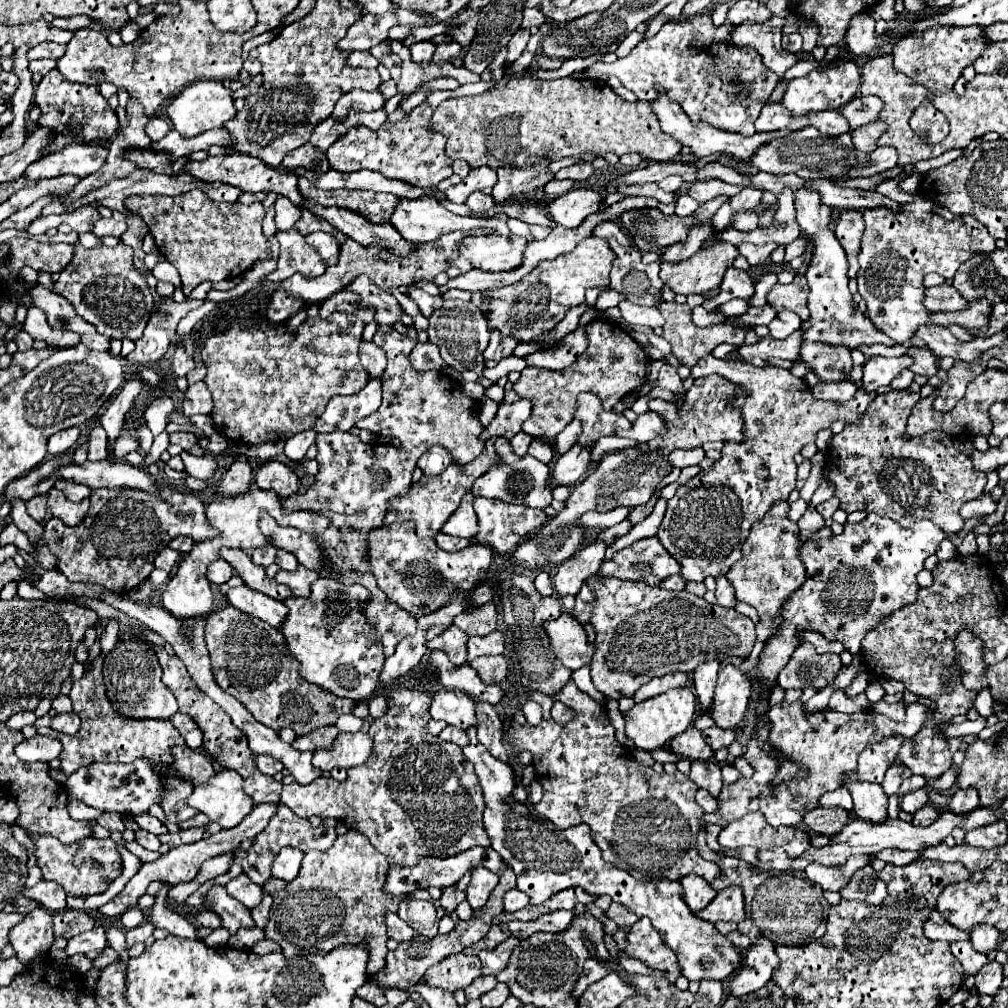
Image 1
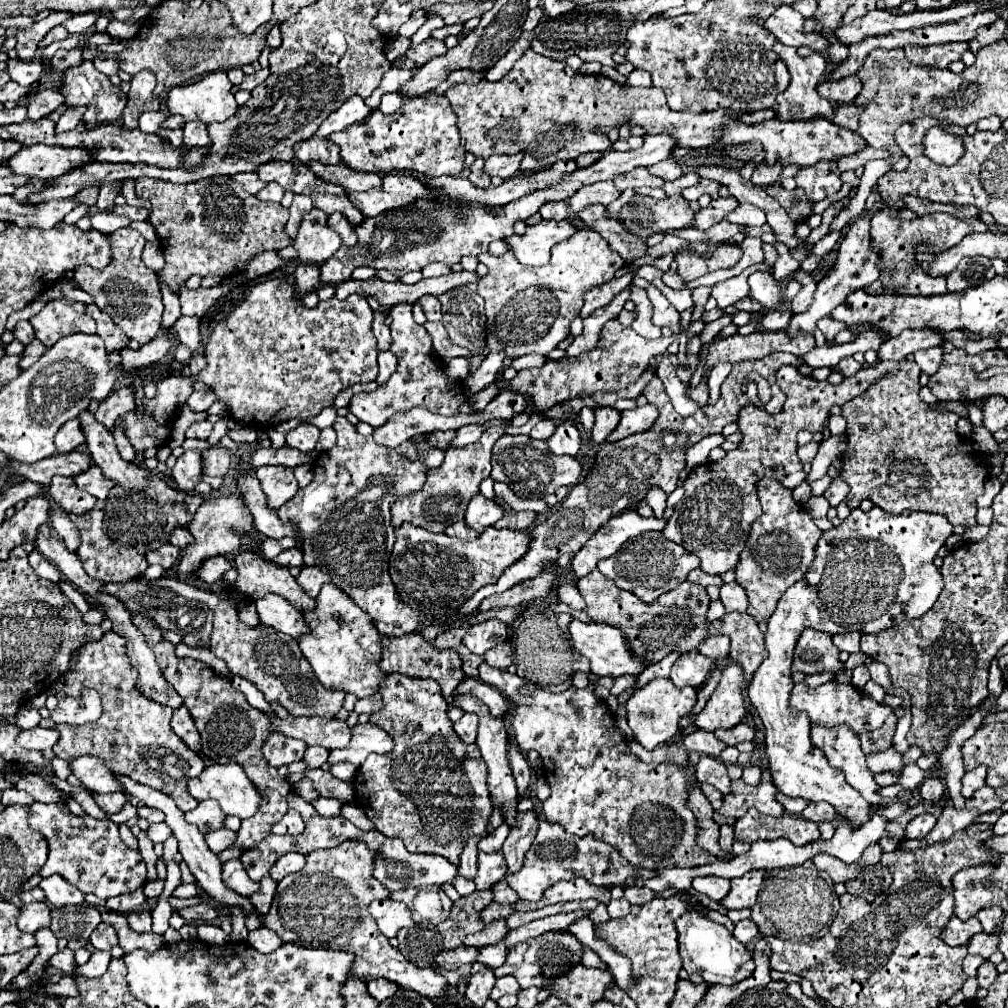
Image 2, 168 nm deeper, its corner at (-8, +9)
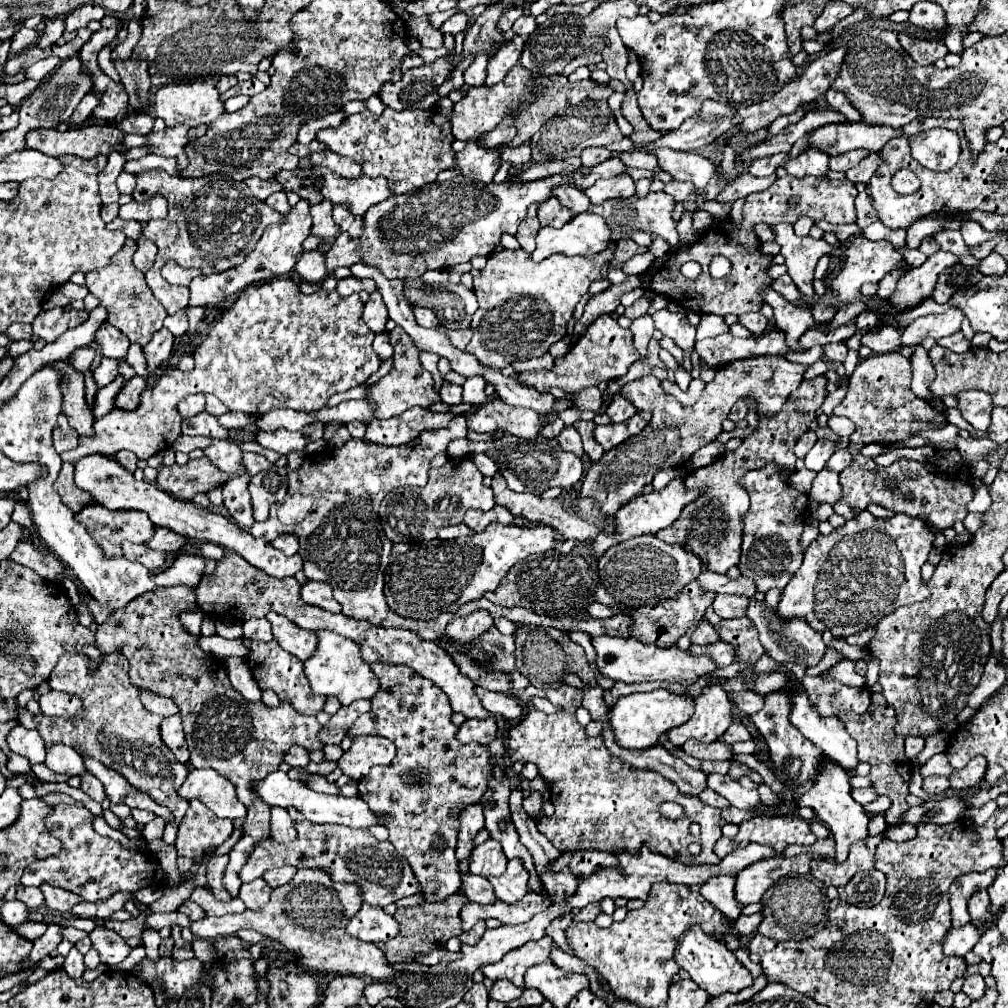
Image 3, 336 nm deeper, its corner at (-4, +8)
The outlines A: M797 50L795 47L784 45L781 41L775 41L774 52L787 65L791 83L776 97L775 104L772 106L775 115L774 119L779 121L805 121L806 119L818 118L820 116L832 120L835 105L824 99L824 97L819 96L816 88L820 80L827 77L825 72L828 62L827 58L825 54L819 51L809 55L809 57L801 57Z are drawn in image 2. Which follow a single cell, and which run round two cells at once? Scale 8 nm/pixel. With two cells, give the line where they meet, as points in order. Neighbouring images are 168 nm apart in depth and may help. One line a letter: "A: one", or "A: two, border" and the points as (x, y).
A: one

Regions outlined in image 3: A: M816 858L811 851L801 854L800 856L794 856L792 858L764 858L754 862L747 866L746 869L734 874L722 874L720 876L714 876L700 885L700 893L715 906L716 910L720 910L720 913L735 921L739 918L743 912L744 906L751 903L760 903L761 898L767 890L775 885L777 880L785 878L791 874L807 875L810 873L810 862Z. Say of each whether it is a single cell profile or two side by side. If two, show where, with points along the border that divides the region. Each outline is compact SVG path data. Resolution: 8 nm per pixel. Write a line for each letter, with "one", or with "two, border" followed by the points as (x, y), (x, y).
A: two, border (736, 874), (734, 897), (744, 905)

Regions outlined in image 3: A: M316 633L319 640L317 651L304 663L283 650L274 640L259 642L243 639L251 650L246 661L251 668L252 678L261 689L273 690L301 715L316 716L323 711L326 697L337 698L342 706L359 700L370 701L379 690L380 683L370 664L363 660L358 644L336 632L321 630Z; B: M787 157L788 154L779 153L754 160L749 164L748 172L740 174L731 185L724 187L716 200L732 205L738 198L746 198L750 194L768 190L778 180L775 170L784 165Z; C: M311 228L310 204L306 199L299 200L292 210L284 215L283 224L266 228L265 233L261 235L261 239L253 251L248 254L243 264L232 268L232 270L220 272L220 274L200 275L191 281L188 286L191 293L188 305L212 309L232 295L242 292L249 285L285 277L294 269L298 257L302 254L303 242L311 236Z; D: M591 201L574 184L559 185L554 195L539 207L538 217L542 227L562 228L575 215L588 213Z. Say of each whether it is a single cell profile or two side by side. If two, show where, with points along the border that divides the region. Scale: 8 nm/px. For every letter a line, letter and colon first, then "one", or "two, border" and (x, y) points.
A: two, border (304, 663), (303, 673), (310, 688), (315, 693), (325, 697)
B: two, border (748, 172), (757, 176), (775, 174)
C: one
D: two, border (554, 194), (563, 205), (574, 215)

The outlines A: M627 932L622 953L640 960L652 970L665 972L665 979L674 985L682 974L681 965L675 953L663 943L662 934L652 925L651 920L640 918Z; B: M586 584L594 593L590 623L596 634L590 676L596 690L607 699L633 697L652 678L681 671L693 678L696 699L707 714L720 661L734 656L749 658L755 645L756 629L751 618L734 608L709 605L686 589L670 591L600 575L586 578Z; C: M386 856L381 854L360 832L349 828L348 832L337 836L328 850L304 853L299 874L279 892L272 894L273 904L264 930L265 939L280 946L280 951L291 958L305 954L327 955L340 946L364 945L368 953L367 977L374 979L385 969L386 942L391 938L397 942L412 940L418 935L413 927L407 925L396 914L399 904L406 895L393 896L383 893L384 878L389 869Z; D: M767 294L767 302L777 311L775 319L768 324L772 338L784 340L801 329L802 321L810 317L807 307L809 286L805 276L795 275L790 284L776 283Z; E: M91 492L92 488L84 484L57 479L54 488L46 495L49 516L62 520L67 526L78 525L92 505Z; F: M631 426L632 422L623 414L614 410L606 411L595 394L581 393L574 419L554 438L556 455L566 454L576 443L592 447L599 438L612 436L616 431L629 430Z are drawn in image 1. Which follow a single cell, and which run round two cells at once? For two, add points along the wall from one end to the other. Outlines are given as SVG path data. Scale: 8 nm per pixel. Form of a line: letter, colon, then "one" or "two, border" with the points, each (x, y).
A: one
B: two, border (719, 661), (716, 658), (708, 658), (701, 662), (691, 672), (691, 675)
C: two, border (395, 913), (388, 911), (383, 916), (383, 924), (388, 937)
D: two, border (777, 313), (783, 309), (790, 310), (802, 320)
E: two, border (54, 488), (60, 490), (72, 501), (88, 499)
F: two, border (574, 419), (576, 418), (580, 422), (581, 427), (577, 436), (578, 442)

